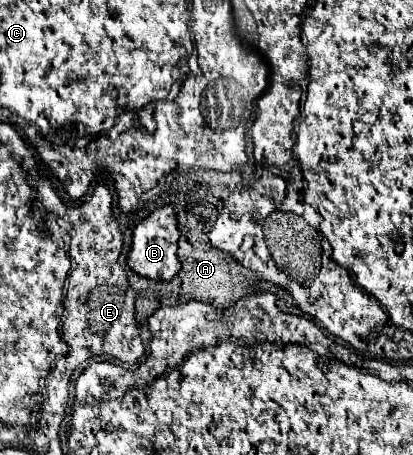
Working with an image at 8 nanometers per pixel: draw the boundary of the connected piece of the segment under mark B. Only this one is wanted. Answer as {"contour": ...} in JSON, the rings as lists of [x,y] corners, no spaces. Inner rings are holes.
{"contour":[[[171,205],[155,209],[147,219],[143,219],[133,233],[133,247],[129,253],[129,265],[135,273],[145,275],[155,281],[169,281],[181,269],[181,261],[177,257],[177,241],[181,237],[177,213]]]}

